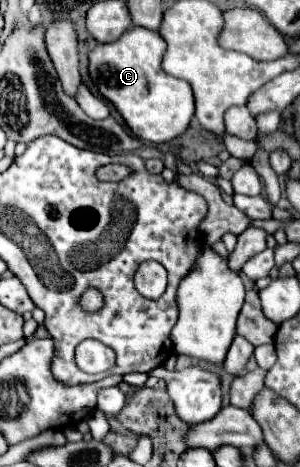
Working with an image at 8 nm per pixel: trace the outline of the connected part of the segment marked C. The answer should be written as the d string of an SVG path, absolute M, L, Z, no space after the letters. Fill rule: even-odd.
M133 26L119 40L99 44L89 52L89 74L99 92L121 112L135 136L153 144L185 134L195 114L195 98L189 82L161 70L165 50L167 44L159 32Z

